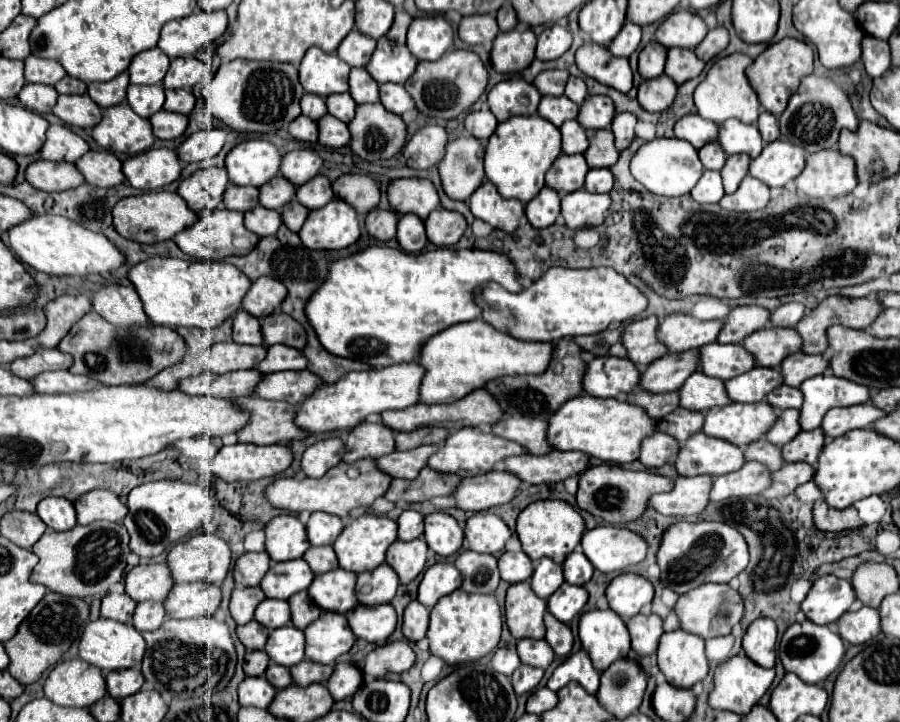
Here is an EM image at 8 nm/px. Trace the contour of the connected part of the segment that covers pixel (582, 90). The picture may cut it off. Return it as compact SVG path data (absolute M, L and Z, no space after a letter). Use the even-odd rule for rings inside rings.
M571 76L567 86L565 86L565 96L569 100L573 100L577 106L583 104L583 100L587 98L587 86L583 82L583 78L577 78L577 76Z

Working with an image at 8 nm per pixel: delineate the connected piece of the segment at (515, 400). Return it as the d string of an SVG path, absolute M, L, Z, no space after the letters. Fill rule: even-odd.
M559 340L553 348L551 362L543 374L523 374L523 376L503 376L489 380L483 388L497 400L501 410L509 416L529 416L547 420L565 400L581 394L581 378L585 372L585 362L581 360L581 348L571 340Z

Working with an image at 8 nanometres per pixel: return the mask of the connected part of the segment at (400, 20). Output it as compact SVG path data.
M399 10L399 12L395 14L395 22L393 22L391 30L387 32L387 38L389 38L389 40L395 40L397 44L405 44L405 36L407 36L407 30L409 30L411 20L413 20L413 18L411 18L407 12Z

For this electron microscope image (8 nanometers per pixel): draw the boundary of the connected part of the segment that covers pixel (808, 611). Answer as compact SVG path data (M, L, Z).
M821 576L801 602L801 610L815 624L833 624L849 610L853 600L855 592L851 582L837 576Z

